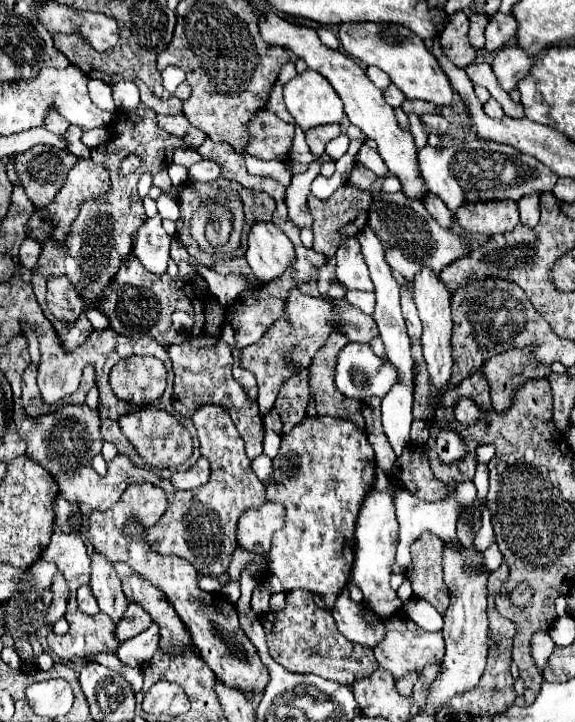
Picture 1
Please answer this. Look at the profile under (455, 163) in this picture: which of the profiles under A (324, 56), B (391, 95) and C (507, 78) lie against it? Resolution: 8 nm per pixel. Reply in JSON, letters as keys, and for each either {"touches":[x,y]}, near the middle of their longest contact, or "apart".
{"A":{"touches":[420,172]},"B":"apart","C":"apart"}

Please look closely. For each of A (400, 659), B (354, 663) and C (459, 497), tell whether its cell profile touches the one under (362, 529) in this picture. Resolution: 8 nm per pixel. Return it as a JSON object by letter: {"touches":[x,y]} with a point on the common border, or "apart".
{"A":{"touches":[392,614]},"B":"apart","C":{"touches":[398,530]}}

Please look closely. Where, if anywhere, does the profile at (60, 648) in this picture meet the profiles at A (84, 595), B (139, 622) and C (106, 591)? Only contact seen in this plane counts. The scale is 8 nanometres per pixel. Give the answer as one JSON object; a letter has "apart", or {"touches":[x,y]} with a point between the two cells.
{"A":{"touches":[85,612]},"B":{"touches":[115,635]},"C":{"touches":[109,616]}}

